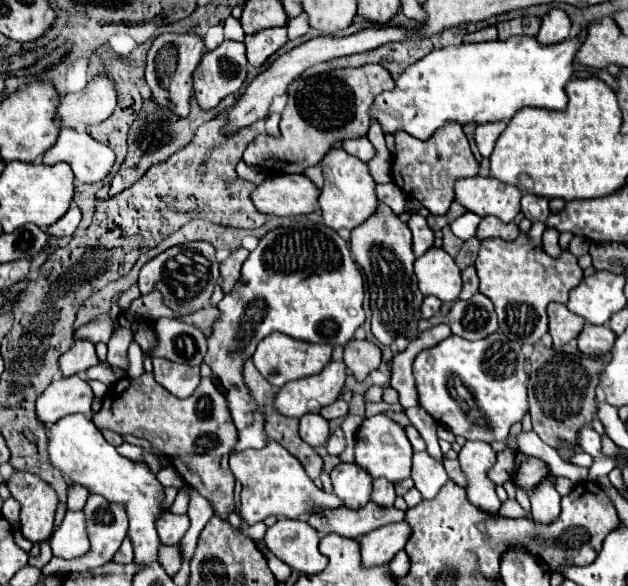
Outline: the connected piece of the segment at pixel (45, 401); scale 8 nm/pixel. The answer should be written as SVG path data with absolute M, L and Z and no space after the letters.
M78 375L60 377L48 385L42 397L38 397L36 413L40 421L52 425L54 421L70 413L88 415L92 411L92 401L94 393L84 379L80 379Z

